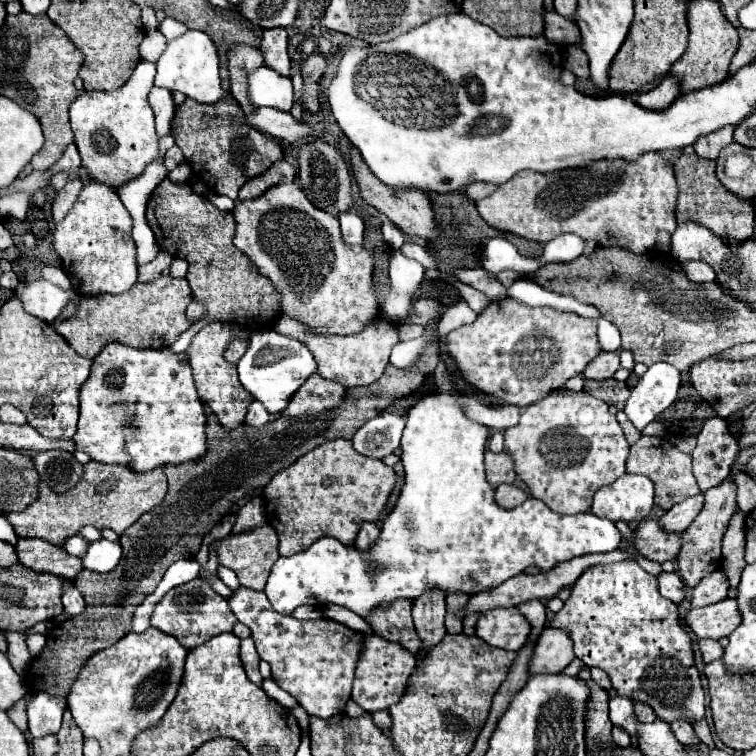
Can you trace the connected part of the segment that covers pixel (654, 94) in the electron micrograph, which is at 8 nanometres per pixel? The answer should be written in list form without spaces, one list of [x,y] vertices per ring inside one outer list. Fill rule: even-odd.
[[[667,74],[653,90],[643,92],[637,102],[649,110],[663,110],[671,106],[671,102],[679,96],[679,92],[681,92],[681,80],[675,78],[673,74]]]

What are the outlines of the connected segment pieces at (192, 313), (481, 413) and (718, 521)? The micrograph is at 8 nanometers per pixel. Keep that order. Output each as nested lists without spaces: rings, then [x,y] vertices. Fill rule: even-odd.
[[[191,300],[189,302],[189,306],[187,306],[187,310],[185,310],[185,316],[187,316],[187,320],[191,322],[191,324],[195,324],[197,320],[201,320],[203,316],[205,316],[205,306],[201,304],[201,302],[197,302],[197,300]]]
[[[465,396],[465,412],[471,416],[471,420],[479,420],[481,424],[493,428],[493,430],[507,430],[519,422],[519,408],[517,406],[499,406],[489,408],[479,404],[473,396]]]
[[[724,480],[717,488],[711,488],[705,492],[705,506],[701,510],[701,514],[695,518],[695,522],[691,524],[691,528],[687,528],[681,538],[683,538],[683,548],[679,552],[677,558],[677,568],[679,568],[679,576],[681,580],[693,588],[697,586],[707,574],[715,572],[721,564],[721,540],[723,534],[727,530],[727,524],[731,520],[731,516],[737,510],[736,502],[736,485],[732,480]]]

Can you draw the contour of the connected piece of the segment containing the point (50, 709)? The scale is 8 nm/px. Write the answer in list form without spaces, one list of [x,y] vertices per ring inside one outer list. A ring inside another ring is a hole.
[[[31,692],[25,696],[25,700],[27,700],[29,732],[33,734],[33,738],[57,734],[61,728],[63,710],[67,708],[67,700],[49,696],[47,692]]]

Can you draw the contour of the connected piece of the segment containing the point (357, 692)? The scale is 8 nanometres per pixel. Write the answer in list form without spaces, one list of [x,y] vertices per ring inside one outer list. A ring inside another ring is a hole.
[[[365,636],[363,650],[359,654],[359,662],[357,662],[357,670],[355,670],[351,698],[367,712],[387,710],[389,706],[397,704],[401,700],[401,696],[405,694],[407,682],[415,670],[415,664],[417,664],[415,654],[405,650],[403,646],[389,642],[381,636]]]

